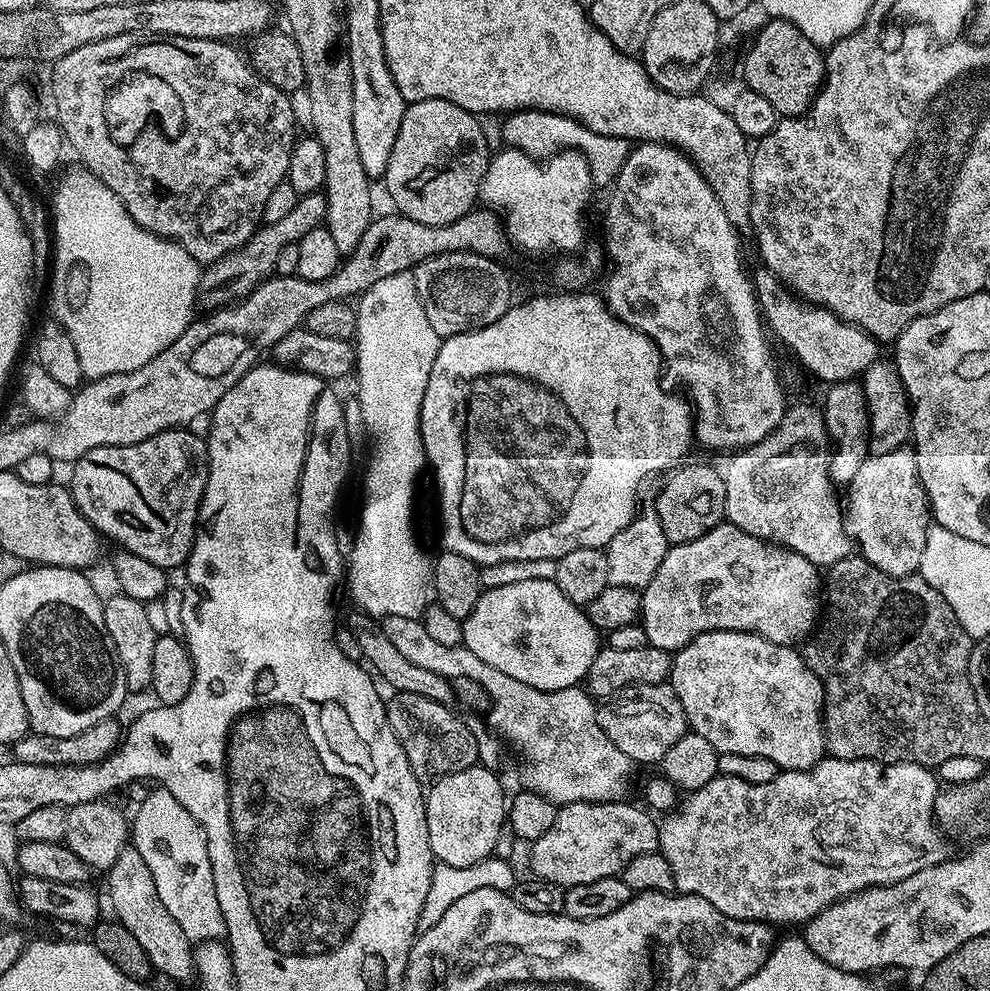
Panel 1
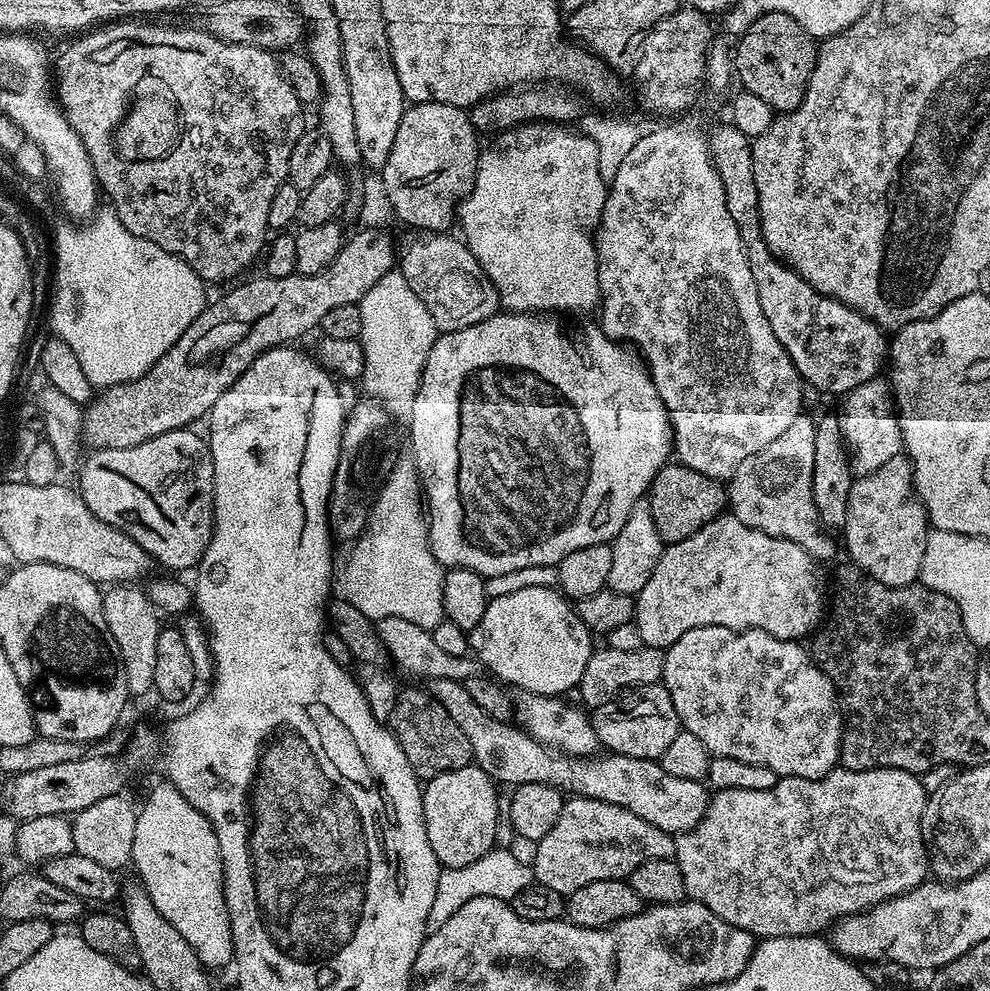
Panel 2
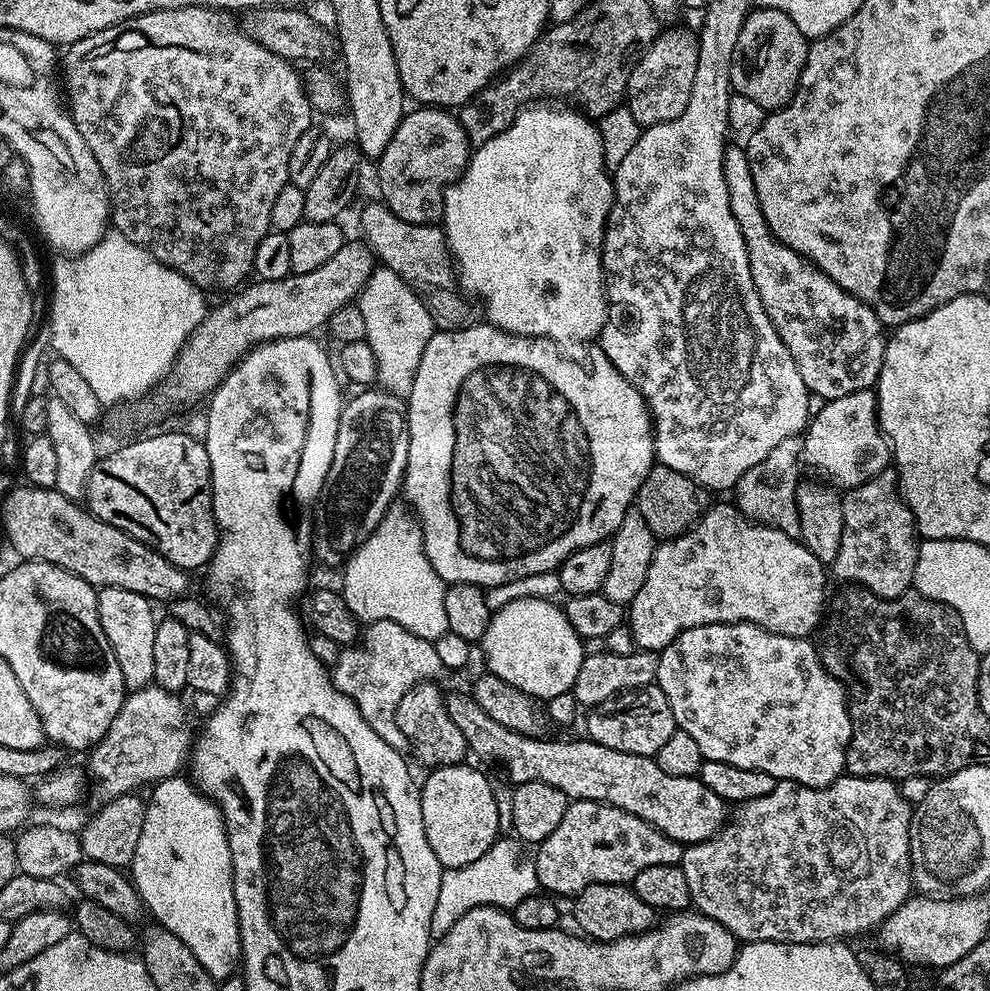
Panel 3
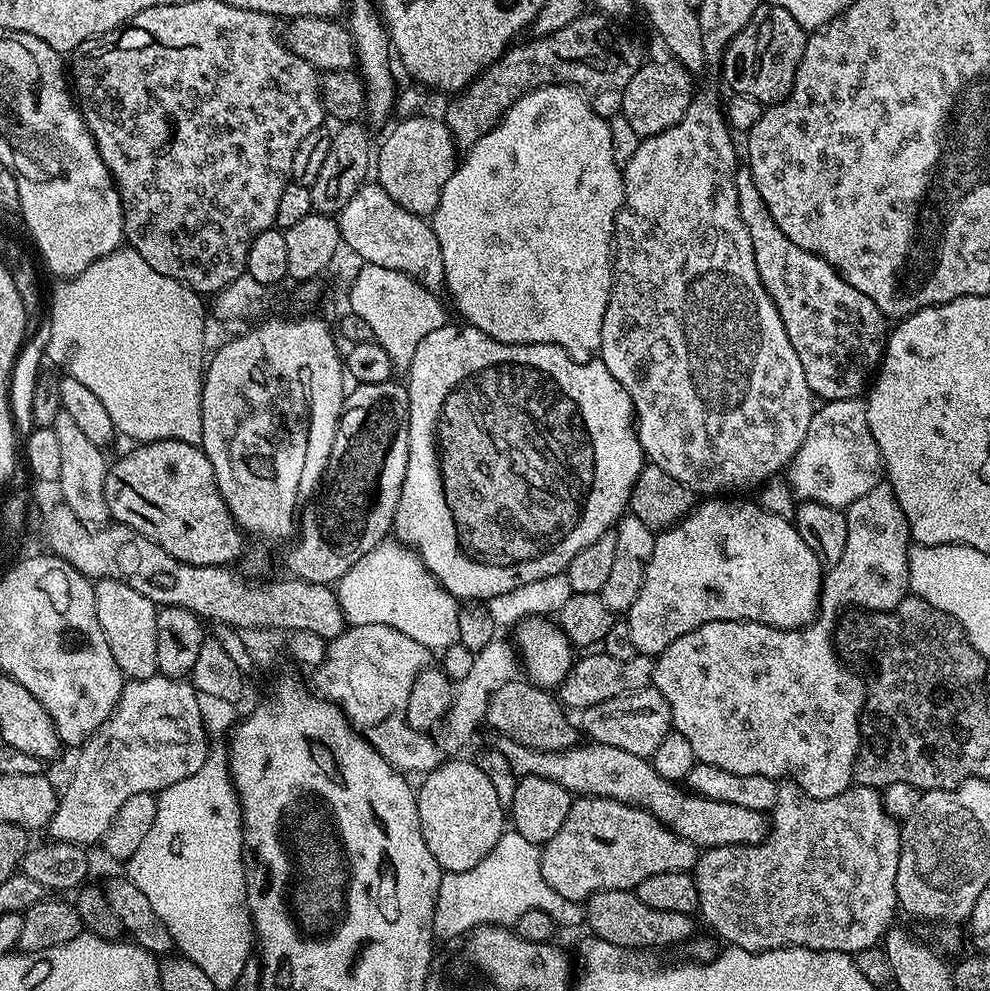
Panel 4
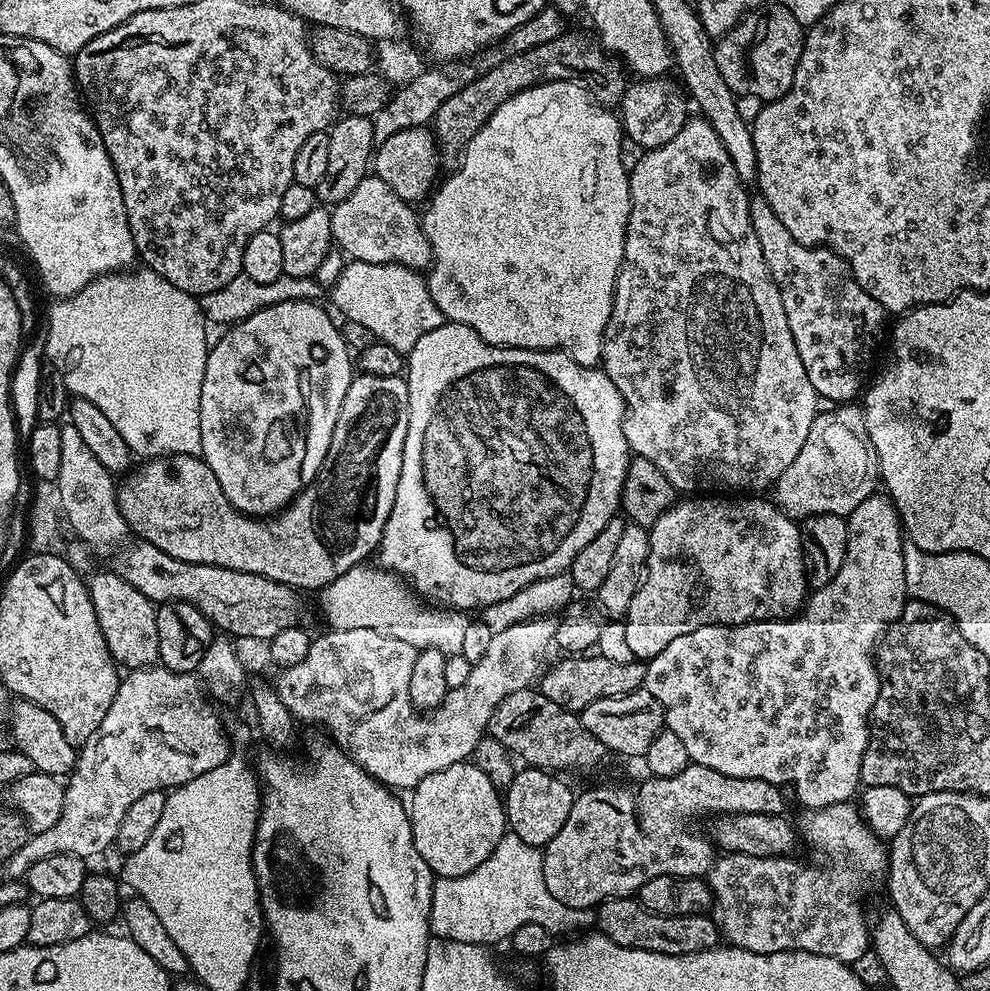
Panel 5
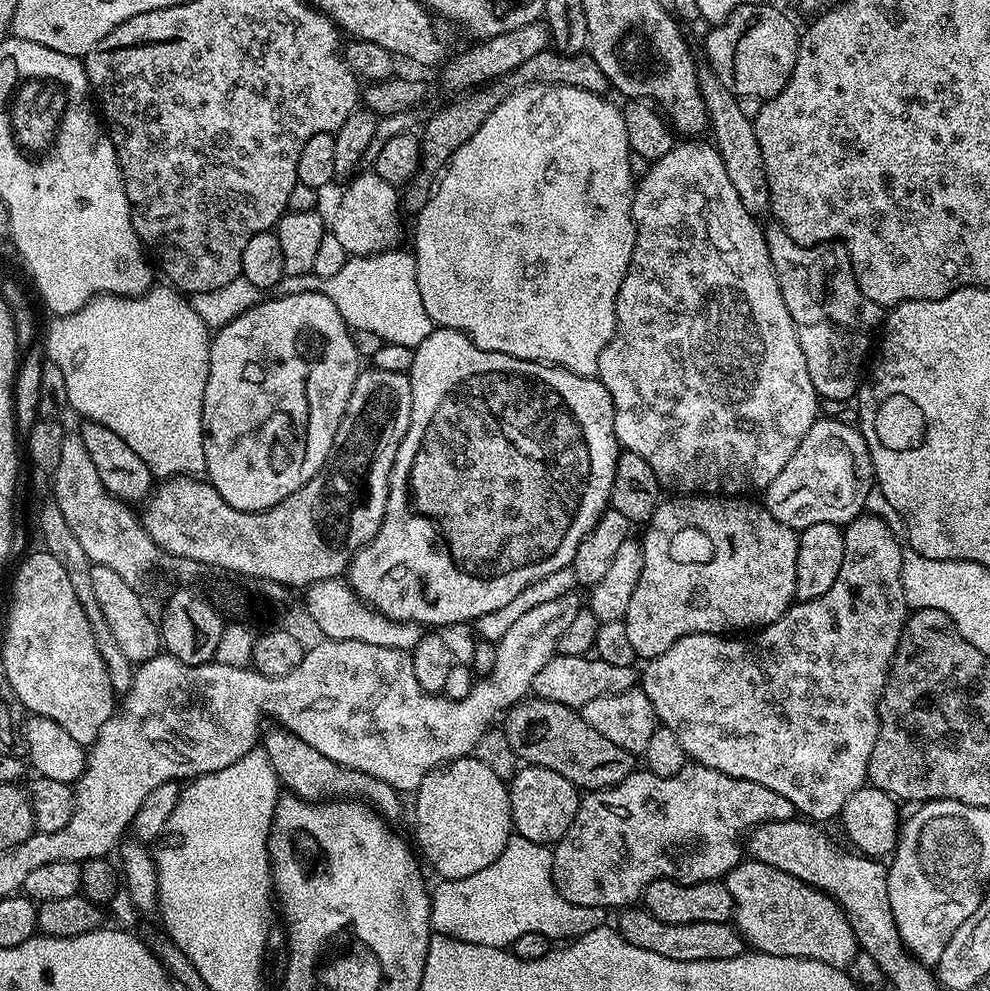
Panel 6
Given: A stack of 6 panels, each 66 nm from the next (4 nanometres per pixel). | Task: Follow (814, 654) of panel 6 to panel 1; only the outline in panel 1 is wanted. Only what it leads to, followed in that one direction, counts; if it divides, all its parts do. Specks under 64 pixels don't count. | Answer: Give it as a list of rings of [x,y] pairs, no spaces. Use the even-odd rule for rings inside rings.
[[[903,446],[889,453],[869,454],[858,474],[846,485],[844,525],[859,555],[888,576],[919,573],[926,534],[934,523],[928,495],[918,474],[915,447]],[[718,630],[698,634],[686,646],[682,646],[672,656],[672,675],[670,683],[678,702],[682,702],[682,710],[688,719],[691,731],[702,734],[710,746],[714,746],[717,754],[750,754],[750,758],[770,758],[777,769],[786,772],[805,772],[815,766],[819,760],[825,759],[826,745],[824,742],[824,681],[813,674],[810,666],[806,666],[803,655],[795,647],[786,644],[775,644],[753,632],[731,632]]]

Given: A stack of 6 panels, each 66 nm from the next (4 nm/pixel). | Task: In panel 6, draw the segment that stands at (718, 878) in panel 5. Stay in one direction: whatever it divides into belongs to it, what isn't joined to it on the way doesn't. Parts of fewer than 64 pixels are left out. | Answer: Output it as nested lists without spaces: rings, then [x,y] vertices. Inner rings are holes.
[[[751,858],[733,866],[722,883],[730,890],[734,927],[755,951],[801,956],[842,969],[856,957],[854,930],[839,904],[825,892]]]

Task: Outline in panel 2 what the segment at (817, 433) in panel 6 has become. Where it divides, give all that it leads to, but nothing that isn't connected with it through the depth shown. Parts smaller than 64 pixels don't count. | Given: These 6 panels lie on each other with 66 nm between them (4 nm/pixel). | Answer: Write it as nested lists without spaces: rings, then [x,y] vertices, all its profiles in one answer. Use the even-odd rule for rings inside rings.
[[[882,376],[868,379],[844,397],[842,414],[839,415],[840,432],[844,436],[853,471],[857,475],[873,473],[891,458],[903,453],[904,439],[901,436],[899,417],[891,395],[891,385]]]

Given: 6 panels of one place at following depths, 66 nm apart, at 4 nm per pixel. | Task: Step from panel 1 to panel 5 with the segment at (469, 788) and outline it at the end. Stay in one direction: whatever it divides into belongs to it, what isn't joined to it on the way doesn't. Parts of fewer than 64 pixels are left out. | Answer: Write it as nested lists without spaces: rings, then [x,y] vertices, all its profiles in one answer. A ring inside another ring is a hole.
[[[473,762],[426,774],[410,796],[414,846],[437,877],[470,874],[490,858],[508,828],[501,789]]]

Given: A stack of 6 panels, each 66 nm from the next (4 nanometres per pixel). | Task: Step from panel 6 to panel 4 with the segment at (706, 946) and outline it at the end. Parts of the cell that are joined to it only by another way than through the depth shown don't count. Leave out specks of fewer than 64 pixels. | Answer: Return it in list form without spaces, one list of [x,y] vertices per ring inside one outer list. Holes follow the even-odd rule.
[[[602,890],[588,897],[586,901],[586,927],[598,940],[605,940],[619,948],[668,948],[680,944],[693,935],[696,924],[689,914],[663,912],[646,906],[632,890]],[[689,935],[689,936],[688,936]],[[688,936],[688,937],[687,937]]]

